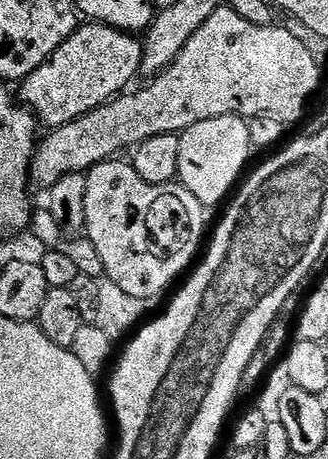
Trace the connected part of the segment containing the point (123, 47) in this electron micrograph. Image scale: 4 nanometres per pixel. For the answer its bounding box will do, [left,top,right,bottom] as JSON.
[18,24,144,126]

